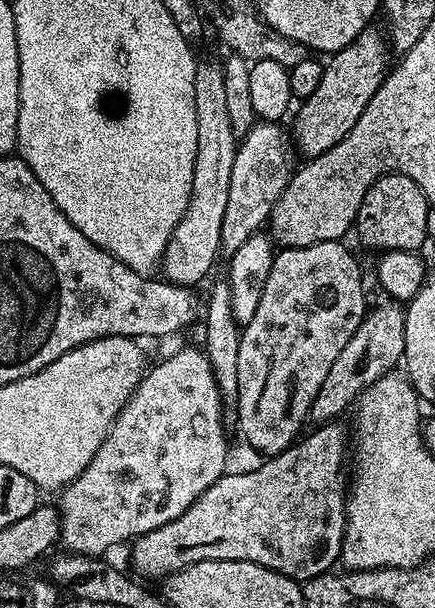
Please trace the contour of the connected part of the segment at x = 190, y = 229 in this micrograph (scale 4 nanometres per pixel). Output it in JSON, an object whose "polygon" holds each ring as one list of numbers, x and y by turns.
{"polygon":[[197,61,194,72,194,112,198,116,198,152,194,156,194,180,190,201,182,220,174,228,170,240,164,249,159,269,164,270,163,281,174,286,199,287,199,282,207,276,221,257,220,241,222,240,222,216,226,216,226,199,230,197,230,172,234,172,234,156,238,145,238,136,230,124,230,115,226,112,226,87,222,81,223,65,217,62]]}

